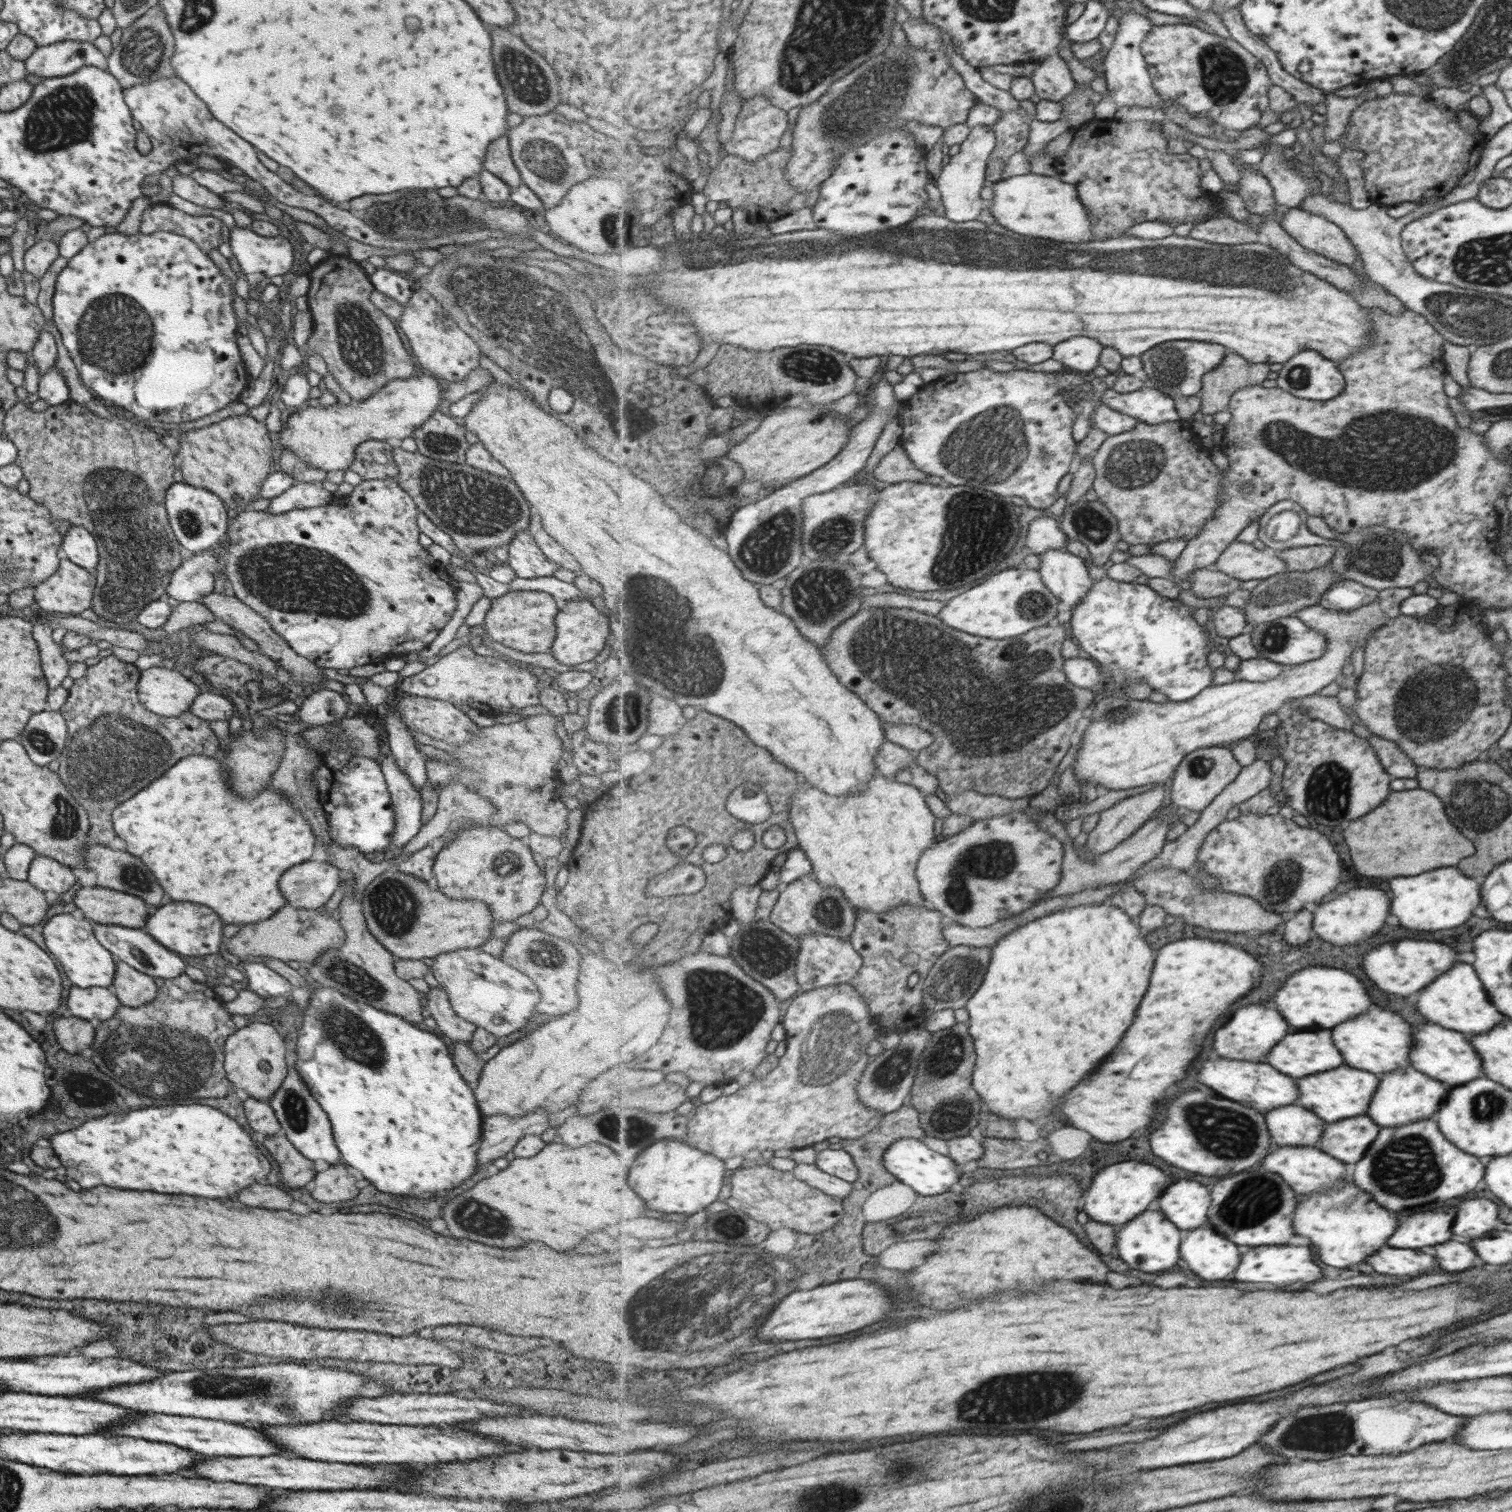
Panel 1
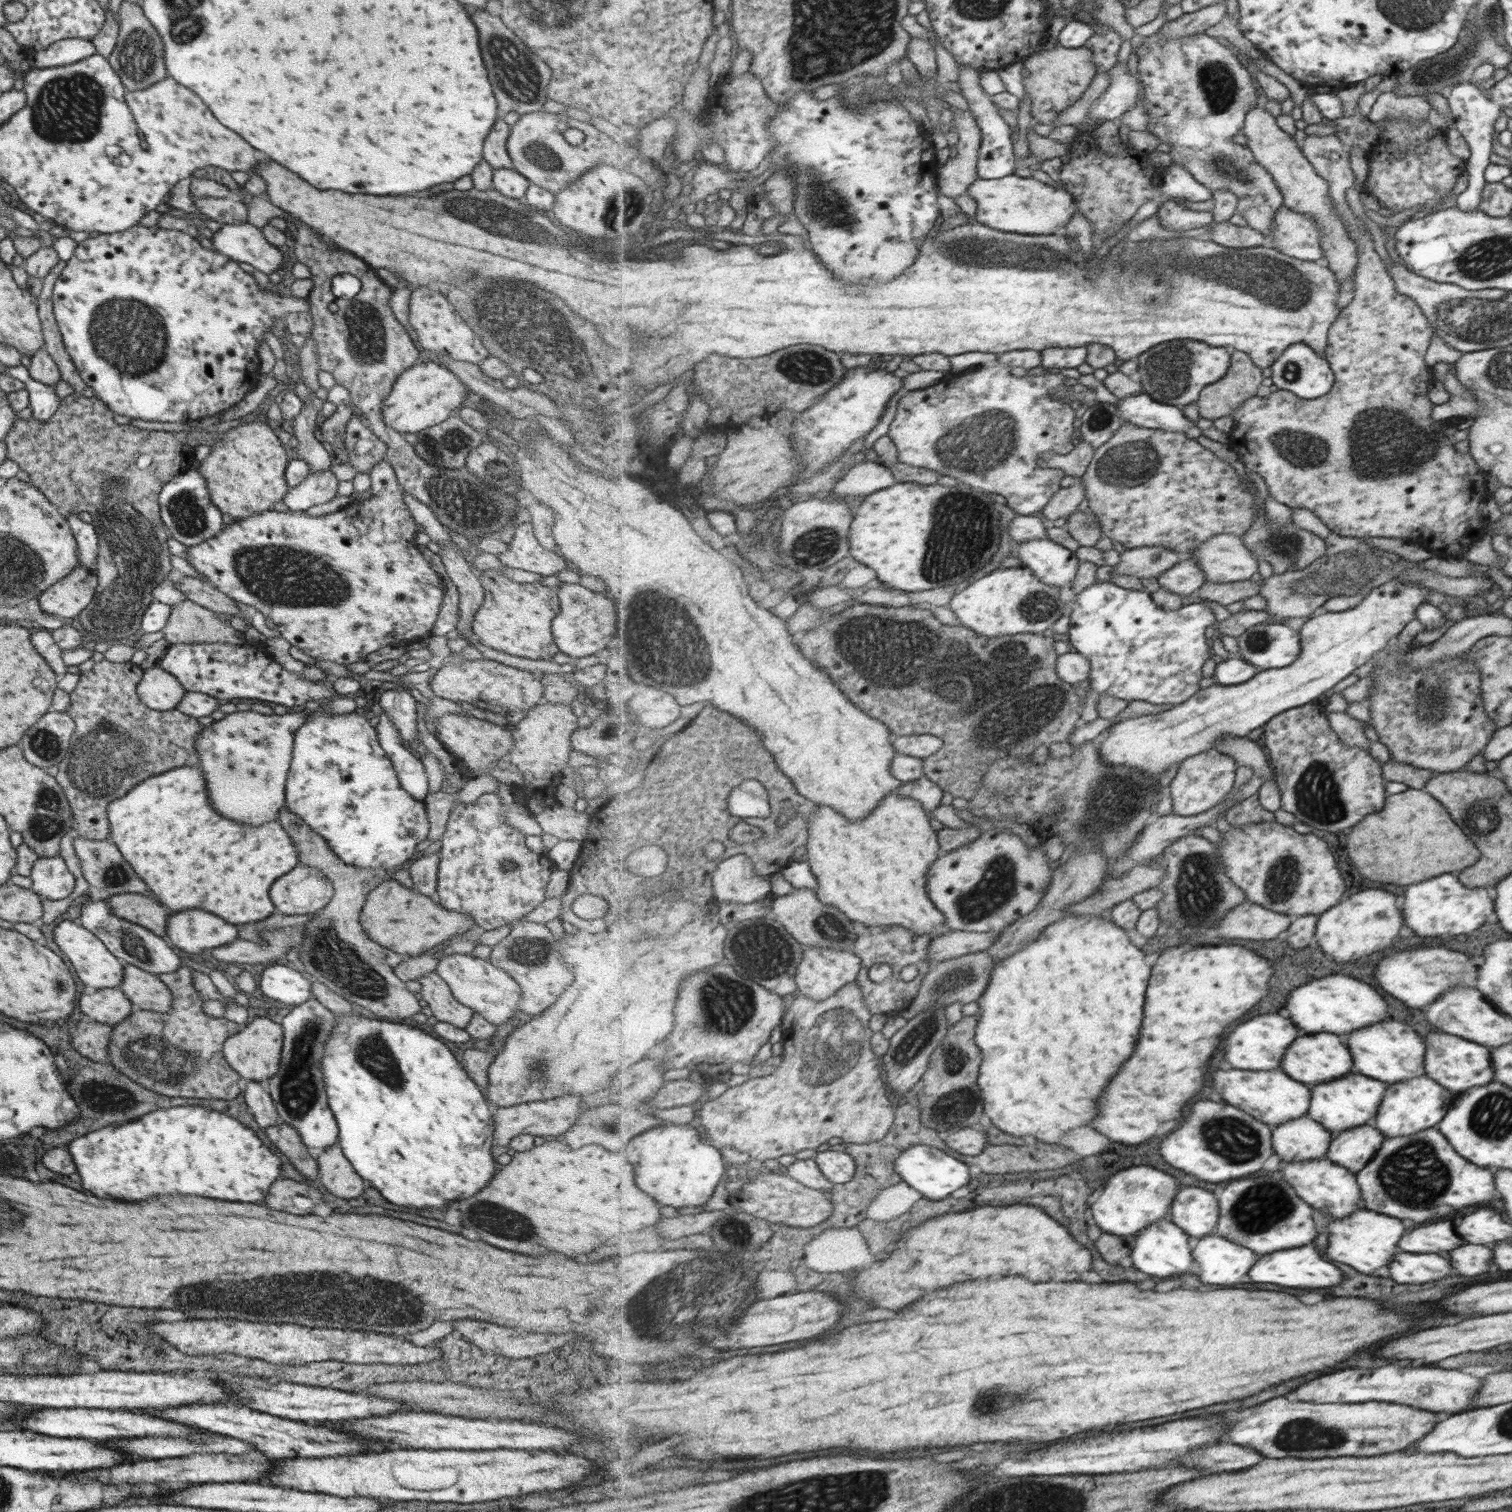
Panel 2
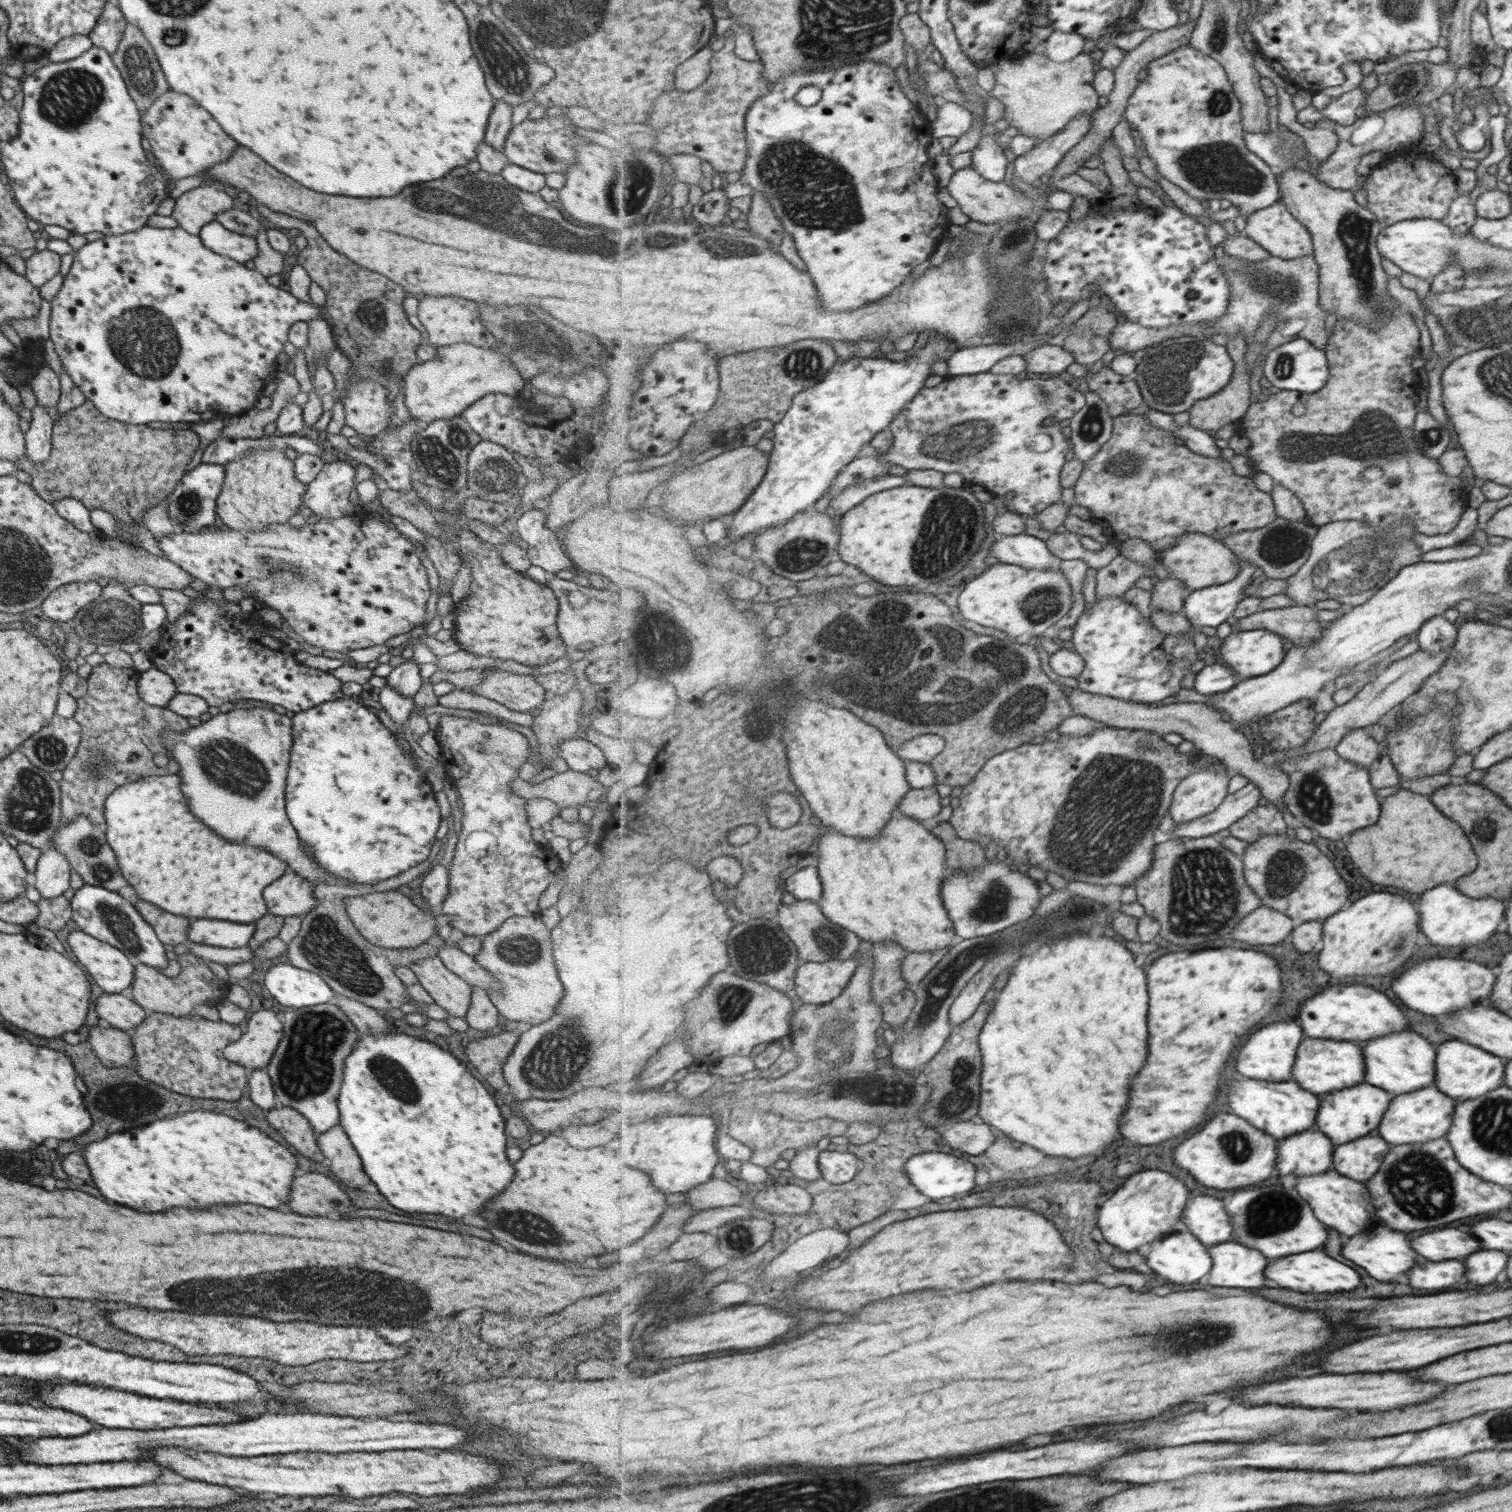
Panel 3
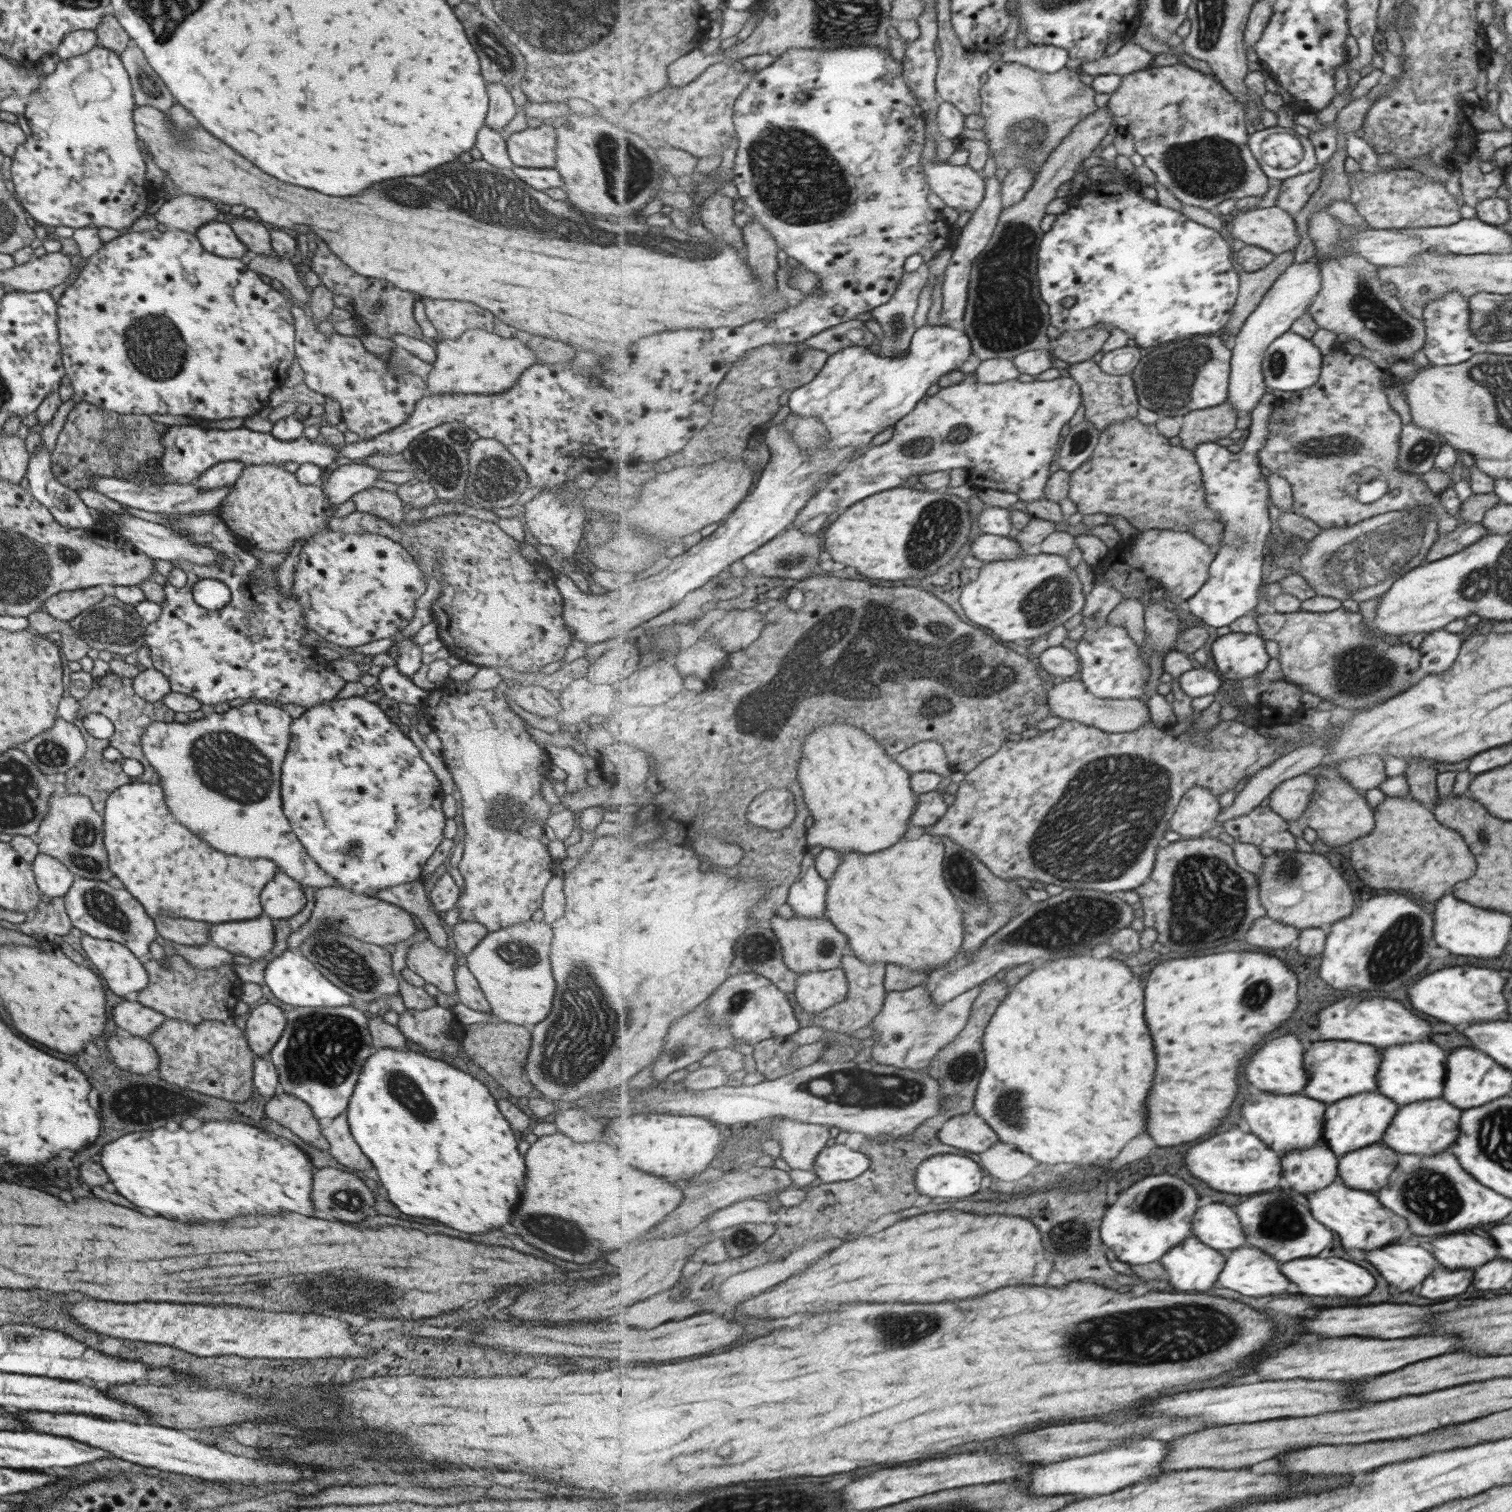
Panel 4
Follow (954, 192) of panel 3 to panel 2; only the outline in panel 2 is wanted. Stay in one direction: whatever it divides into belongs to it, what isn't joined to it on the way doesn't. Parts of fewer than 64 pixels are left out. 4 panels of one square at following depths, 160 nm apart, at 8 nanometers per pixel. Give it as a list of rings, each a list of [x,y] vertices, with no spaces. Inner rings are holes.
[[[1015,174],[998,179],[975,179],[968,188],[968,194],[976,201],[976,220],[988,224],[991,228],[1012,234],[1062,234],[1063,228],[1069,224],[1075,208],[1074,195],[1067,189],[1059,189],[1054,184],[1045,184],[1031,178],[1023,178]]]

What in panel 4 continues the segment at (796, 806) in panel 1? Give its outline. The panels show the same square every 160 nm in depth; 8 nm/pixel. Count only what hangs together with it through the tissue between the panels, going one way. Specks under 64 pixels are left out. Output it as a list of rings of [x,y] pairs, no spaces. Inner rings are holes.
[[[925,832],[917,840],[901,840],[897,845],[887,848],[885,851],[869,855],[859,852],[849,852],[842,855],[841,866],[835,871],[835,877],[833,877],[833,881],[830,882],[830,887],[828,888],[828,908],[825,910],[825,914],[829,921],[833,921],[833,924],[838,925],[840,931],[848,936],[848,942],[851,946],[850,950],[860,957],[861,960],[867,964],[900,964],[910,970],[929,970],[929,974],[931,974],[932,971],[942,968],[942,966],[951,962],[960,954],[967,935],[964,916],[965,907],[962,901],[953,894],[952,889],[949,888],[948,880],[945,878],[946,847],[933,835]]]

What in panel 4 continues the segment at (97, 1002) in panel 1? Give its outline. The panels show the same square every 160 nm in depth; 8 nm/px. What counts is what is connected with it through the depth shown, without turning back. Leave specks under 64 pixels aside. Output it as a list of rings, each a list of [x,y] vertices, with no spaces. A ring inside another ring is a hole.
[[[124,999],[113,1007],[111,1018],[116,1026],[127,1030],[132,1036],[147,1038],[160,1027],[161,1021],[165,1020],[166,1016],[137,1001],[130,1002]]]

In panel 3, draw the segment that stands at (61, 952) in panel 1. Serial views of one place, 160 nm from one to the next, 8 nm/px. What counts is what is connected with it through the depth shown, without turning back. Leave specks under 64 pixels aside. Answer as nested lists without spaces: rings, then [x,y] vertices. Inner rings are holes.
[[[78,929],[67,936],[67,946],[103,993],[117,994],[130,987],[134,966],[118,948]]]

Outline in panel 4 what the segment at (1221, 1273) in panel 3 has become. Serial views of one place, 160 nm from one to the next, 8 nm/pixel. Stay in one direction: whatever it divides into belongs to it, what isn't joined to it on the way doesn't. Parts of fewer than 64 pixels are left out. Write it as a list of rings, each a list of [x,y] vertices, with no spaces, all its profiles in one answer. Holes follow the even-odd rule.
[[[1247,1246],[1232,1250],[1219,1286],[1239,1290],[1245,1296],[1273,1296],[1287,1292],[1289,1280],[1281,1274],[1281,1264],[1263,1249]]]

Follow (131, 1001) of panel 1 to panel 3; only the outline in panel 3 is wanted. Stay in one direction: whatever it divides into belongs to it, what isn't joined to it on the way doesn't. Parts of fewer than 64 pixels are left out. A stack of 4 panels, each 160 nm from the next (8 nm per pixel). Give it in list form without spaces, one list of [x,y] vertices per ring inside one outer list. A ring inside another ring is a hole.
[[[183,953],[176,956],[180,971],[177,976],[167,978],[160,974],[157,968],[146,964],[134,966],[131,987],[131,1000],[150,1014],[171,1016],[187,1016],[195,1014],[196,1006],[200,1004],[213,1004],[224,997],[229,985],[219,980],[207,967],[207,962],[193,953]]]

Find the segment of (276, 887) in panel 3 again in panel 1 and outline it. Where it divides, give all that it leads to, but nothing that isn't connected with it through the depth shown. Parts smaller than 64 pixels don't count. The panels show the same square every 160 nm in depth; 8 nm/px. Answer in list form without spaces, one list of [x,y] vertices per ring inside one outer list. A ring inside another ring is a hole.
[[[328,861],[297,864],[281,876],[281,894],[292,908],[319,909],[338,888],[343,869]]]

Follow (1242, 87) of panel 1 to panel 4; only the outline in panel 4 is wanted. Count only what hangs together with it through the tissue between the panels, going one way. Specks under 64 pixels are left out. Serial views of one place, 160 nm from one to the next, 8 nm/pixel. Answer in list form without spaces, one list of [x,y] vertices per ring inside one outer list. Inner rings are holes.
[[[1183,64],[1169,65],[1162,67],[1149,67],[1133,74],[1126,75],[1121,86],[1110,97],[1107,106],[1112,109],[1115,124],[1120,130],[1126,130],[1134,139],[1135,151],[1144,159],[1144,164],[1155,174],[1157,182],[1164,185],[1181,203],[1191,206],[1199,206],[1206,209],[1213,208],[1230,198],[1247,198],[1250,196],[1265,196],[1269,192],[1270,182],[1261,170],[1259,162],[1255,160],[1249,150],[1249,131],[1246,113],[1246,105],[1236,100],[1236,97],[1224,86],[1215,75],[1207,75],[1199,70],[1190,68]]]

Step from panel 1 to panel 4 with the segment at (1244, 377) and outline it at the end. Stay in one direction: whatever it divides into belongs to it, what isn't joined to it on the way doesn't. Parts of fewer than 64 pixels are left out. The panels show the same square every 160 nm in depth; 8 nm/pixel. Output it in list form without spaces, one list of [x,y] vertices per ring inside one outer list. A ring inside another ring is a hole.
[[[1294,251],[1284,252],[1283,255],[1276,255],[1276,259],[1267,268],[1257,272],[1244,270],[1241,274],[1241,292],[1235,307],[1233,318],[1226,326],[1226,332],[1237,336],[1244,327],[1245,321],[1252,312],[1259,306],[1266,292],[1275,284],[1293,260]],[[1231,403],[1219,407],[1197,410],[1184,416],[1184,424],[1179,434],[1181,446],[1194,451],[1208,441],[1217,442],[1223,438],[1229,439],[1229,434],[1237,430],[1239,413]]]

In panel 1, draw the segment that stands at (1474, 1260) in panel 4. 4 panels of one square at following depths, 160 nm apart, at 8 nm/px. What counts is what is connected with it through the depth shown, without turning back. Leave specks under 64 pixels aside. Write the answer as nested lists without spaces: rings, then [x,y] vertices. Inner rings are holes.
[[[1419,1212],[1407,1216],[1389,1240],[1391,1248],[1421,1248],[1443,1244],[1451,1238],[1451,1218],[1443,1212]]]

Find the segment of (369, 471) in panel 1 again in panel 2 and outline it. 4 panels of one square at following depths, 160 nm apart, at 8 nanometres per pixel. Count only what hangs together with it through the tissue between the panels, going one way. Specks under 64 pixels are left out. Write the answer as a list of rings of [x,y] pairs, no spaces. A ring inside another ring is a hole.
[[[353,413],[349,418],[344,429],[344,445],[352,457],[343,460],[359,473],[367,473],[375,463],[385,459],[385,444],[366,428],[362,414]]]

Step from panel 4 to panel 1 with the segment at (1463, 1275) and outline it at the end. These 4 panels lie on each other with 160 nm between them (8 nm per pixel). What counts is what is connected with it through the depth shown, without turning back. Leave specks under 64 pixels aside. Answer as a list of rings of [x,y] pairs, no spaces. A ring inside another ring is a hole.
[[[1381,1248],[1381,1252],[1373,1254],[1367,1264],[1377,1274],[1387,1276],[1417,1276],[1429,1268],[1433,1268],[1433,1256],[1427,1256],[1419,1250],[1403,1250],[1403,1248]]]

